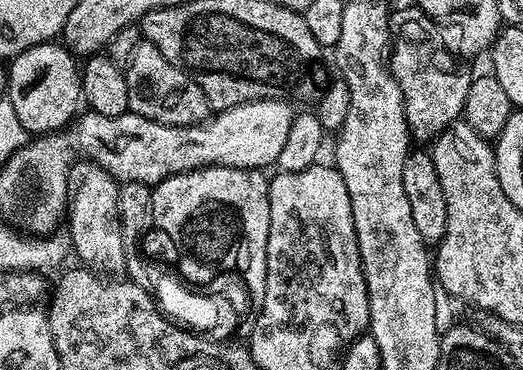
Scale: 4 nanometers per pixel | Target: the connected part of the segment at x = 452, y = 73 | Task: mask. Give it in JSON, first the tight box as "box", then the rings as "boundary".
{"box":[391,38,473,141],"boundary":[[[399,38],[391,41],[391,73],[401,86],[403,105],[407,111],[407,127],[416,141],[434,141],[436,136],[441,135],[463,115],[465,98],[469,94],[473,76],[455,61],[456,53],[452,52],[447,52],[447,44],[443,40],[427,40],[423,46]]]}

